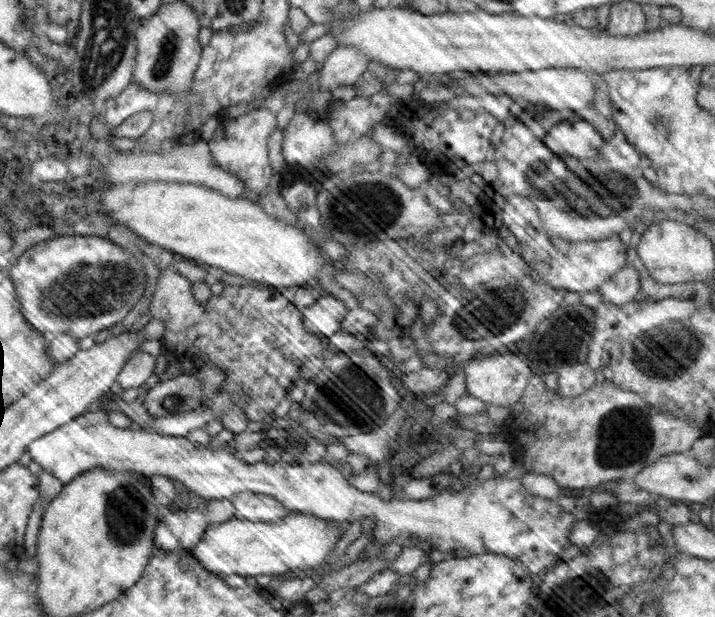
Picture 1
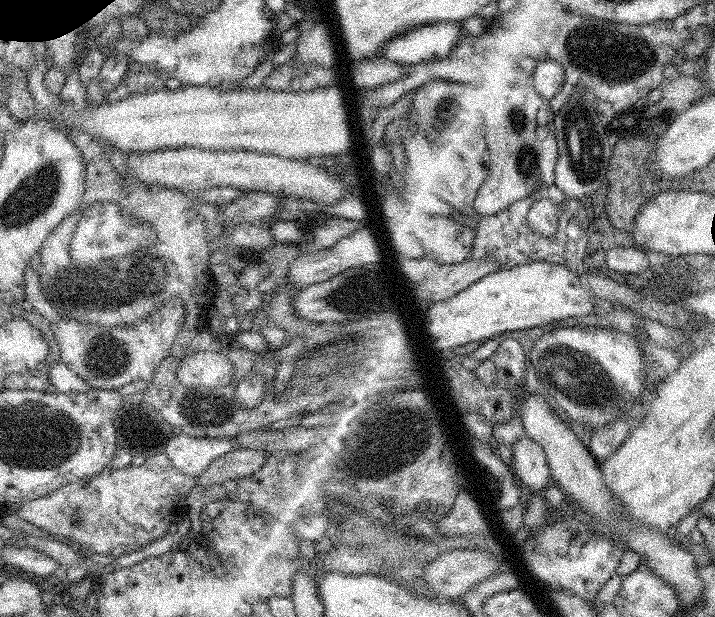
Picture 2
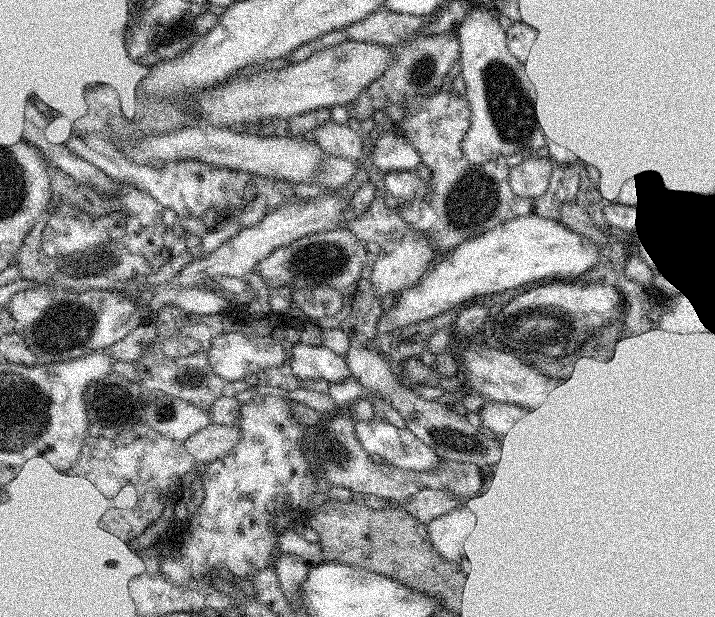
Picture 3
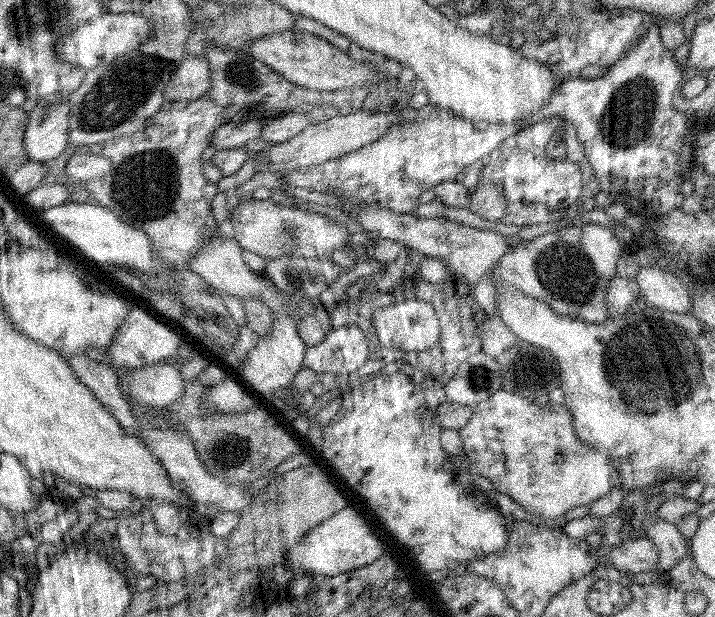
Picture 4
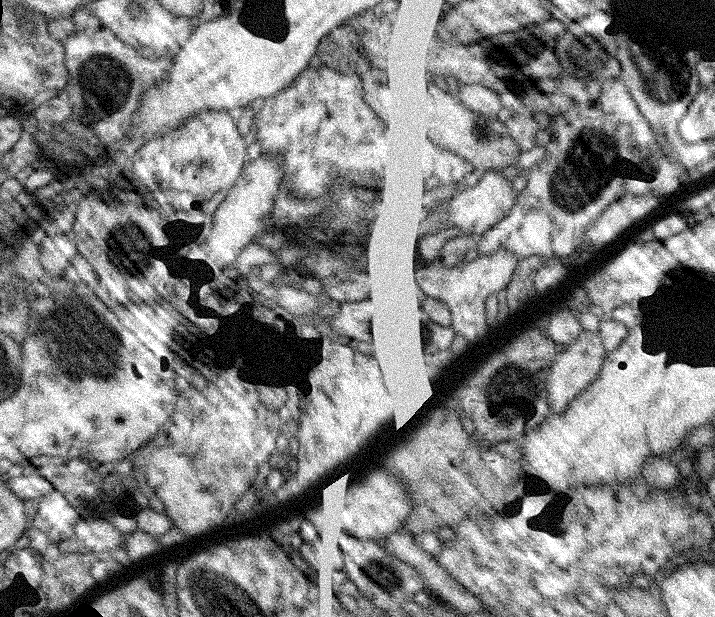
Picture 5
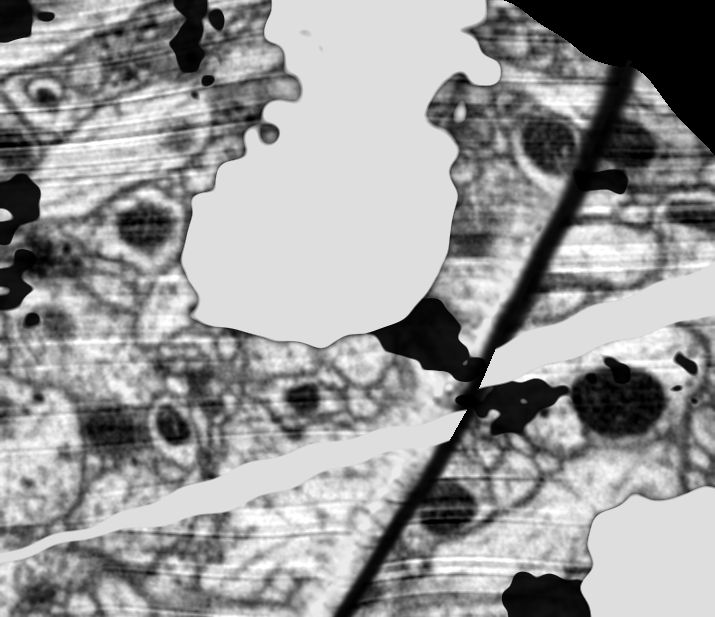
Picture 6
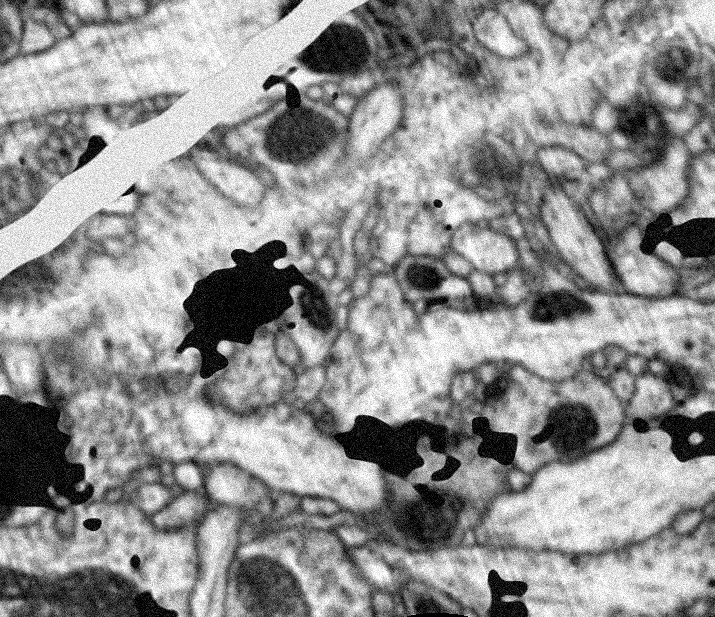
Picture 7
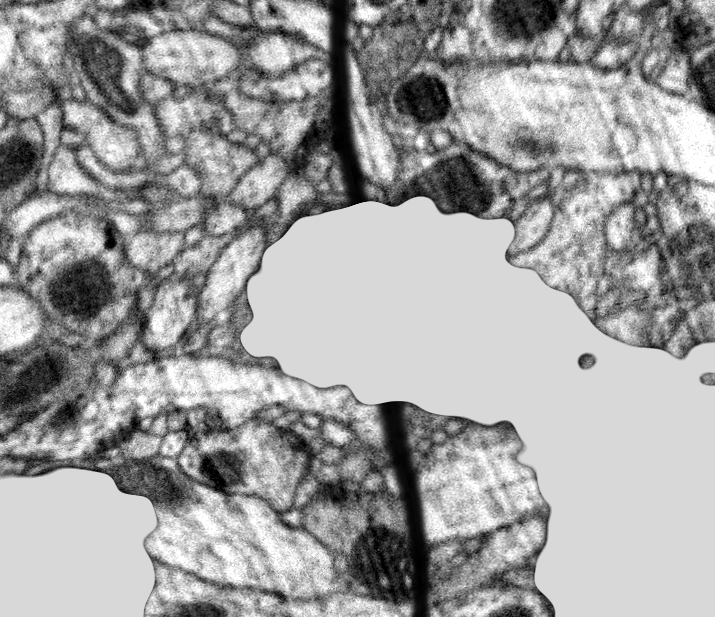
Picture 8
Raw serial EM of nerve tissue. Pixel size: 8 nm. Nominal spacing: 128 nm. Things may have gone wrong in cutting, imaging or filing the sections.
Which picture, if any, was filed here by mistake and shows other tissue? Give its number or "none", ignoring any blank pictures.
none

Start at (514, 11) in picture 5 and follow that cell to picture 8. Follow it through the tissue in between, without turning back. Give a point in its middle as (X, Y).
(197, 59)

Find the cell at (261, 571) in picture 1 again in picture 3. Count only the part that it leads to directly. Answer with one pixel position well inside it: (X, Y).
(352, 601)

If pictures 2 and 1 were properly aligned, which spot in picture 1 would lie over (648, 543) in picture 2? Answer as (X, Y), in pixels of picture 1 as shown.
(13, 433)

